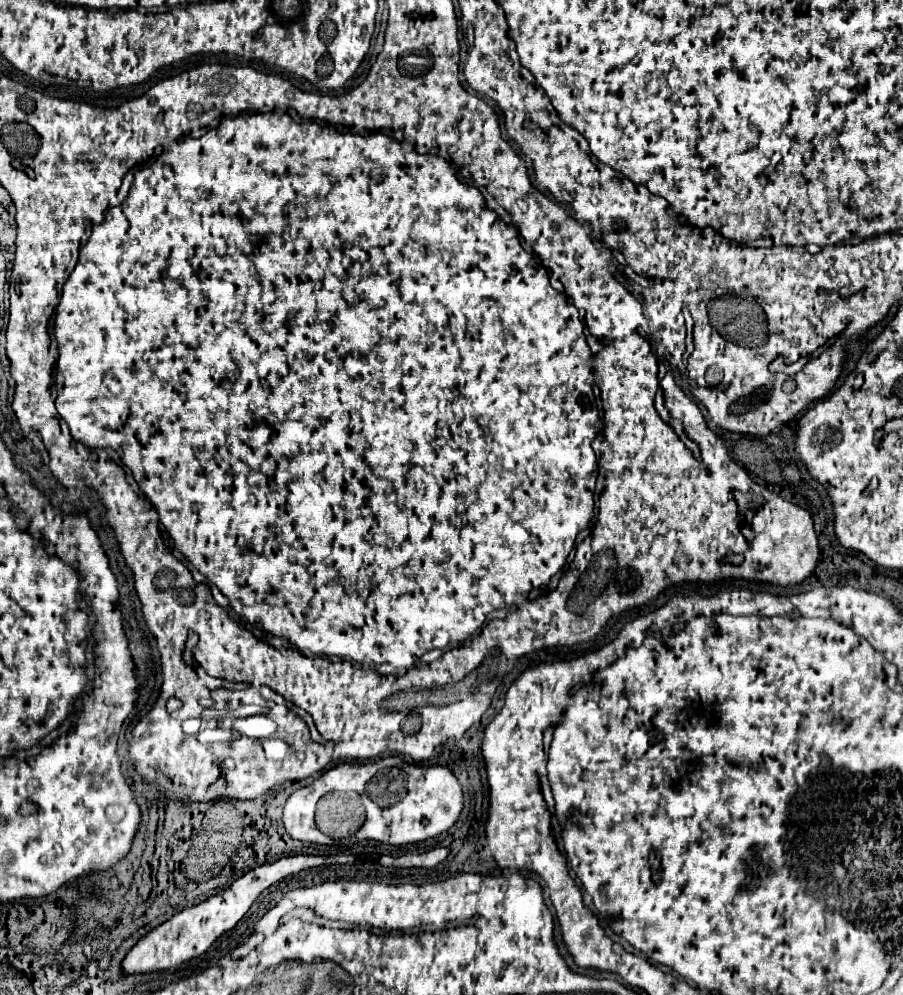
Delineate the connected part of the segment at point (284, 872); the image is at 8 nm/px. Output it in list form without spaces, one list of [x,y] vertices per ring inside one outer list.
[[[294,855],[280,858],[272,864],[262,864],[250,872],[246,872],[242,878],[238,878],[234,884],[230,884],[226,890],[210,896],[208,900],[204,900],[202,904],[184,908],[182,912],[174,914],[170,920],[166,920],[164,924],[156,926],[154,930],[150,930],[144,938],[138,940],[138,944],[128,952],[128,956],[122,962],[122,970],[124,974],[148,974],[148,972],[158,972],[158,970],[168,970],[174,966],[180,966],[186,960],[192,960],[200,954],[204,954],[220,934],[224,934],[226,930],[234,928],[236,922],[250,910],[250,906],[254,904],[254,900],[274,882],[286,878],[288,874],[295,874],[302,870],[319,867],[323,865],[322,856],[314,855]]]

